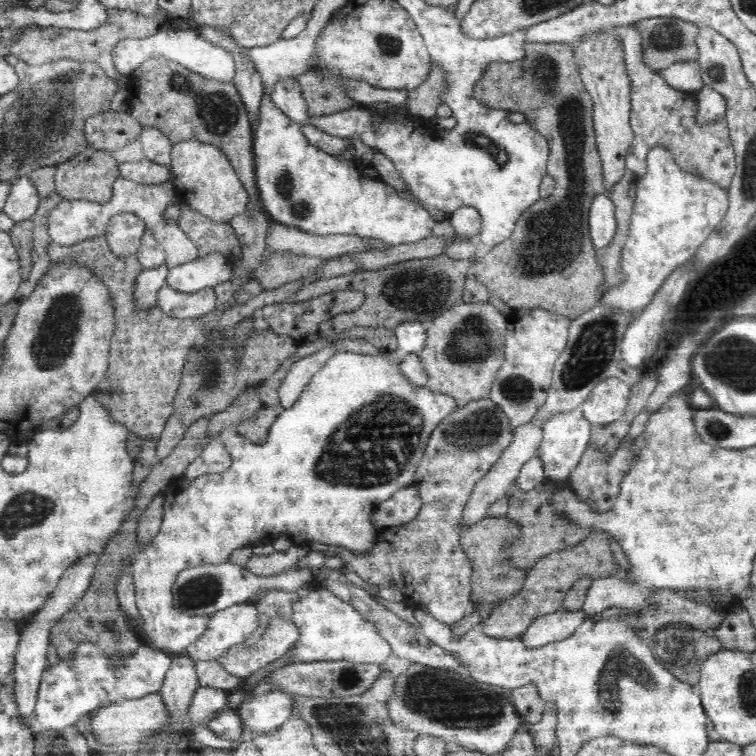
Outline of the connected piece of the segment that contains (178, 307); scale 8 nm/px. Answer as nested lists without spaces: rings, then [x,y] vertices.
[[[164,284],[158,290],[157,304],[172,318],[198,319],[217,308],[217,295],[214,288],[204,288],[196,294],[181,294]]]

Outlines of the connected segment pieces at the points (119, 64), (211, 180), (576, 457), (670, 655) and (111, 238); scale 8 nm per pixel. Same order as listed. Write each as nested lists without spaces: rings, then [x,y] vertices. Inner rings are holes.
[[[167,18],[160,30],[152,36],[146,38],[124,38],[116,44],[113,50],[113,62],[116,70],[129,76],[153,57],[164,57],[168,61],[173,61],[184,66],[192,72],[200,73],[204,78],[231,82],[236,74],[235,58],[224,50],[221,46],[216,46],[201,37],[200,28],[190,22],[190,19],[177,23],[171,18]]]
[[[196,139],[173,144],[169,172],[172,176],[171,181],[176,187],[176,194],[179,197],[178,202],[186,203],[192,210],[200,211],[200,214],[207,216],[210,220],[228,224],[232,222],[234,216],[246,211],[249,194],[246,192],[242,182],[240,182],[228,157],[219,148]]]
[[[576,408],[572,412],[551,414],[547,421],[543,422],[543,439],[537,450],[544,465],[545,476],[548,479],[567,480],[574,470],[585,450],[589,447],[592,429],[594,426],[586,420],[583,408]]]
[[[666,624],[646,640],[660,664],[664,664],[671,673],[682,682],[697,686],[701,664],[711,655],[723,649],[722,643],[709,632],[700,631],[688,624]]]
[[[120,213],[110,219],[104,235],[116,257],[128,259],[128,254],[137,254],[145,230],[144,221],[136,214]]]

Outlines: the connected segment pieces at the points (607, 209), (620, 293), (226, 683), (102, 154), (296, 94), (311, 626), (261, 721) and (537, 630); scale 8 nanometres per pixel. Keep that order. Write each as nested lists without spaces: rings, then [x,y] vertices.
[[[596,194],[596,198],[592,198],[588,226],[594,248],[604,248],[613,241],[617,231],[615,210],[615,202],[608,194]]]
[[[666,145],[655,146],[647,154],[646,174],[637,177],[636,190],[628,240],[620,254],[623,282],[602,295],[599,302],[610,310],[638,316],[651,304],[670,274],[691,261],[722,222],[728,210],[728,191],[710,179],[682,169]]]
[[[194,661],[194,666],[199,678],[199,686],[202,688],[217,688],[227,692],[236,691],[240,682],[244,679],[228,673],[220,661]]]
[[[85,147],[78,156],[54,166],[57,194],[68,200],[86,199],[104,204],[111,199],[114,181],[121,174],[119,164],[107,151]]]
[[[294,77],[280,80],[274,86],[270,97],[272,97],[274,105],[280,108],[294,122],[301,126],[310,123],[311,116],[308,114],[306,99],[302,95],[302,87],[300,87],[300,83]]]
[[[311,587],[305,597],[298,598],[294,604],[293,618],[299,630],[291,663],[345,660],[362,664],[384,664],[393,654],[390,643],[386,642],[376,627],[352,604],[340,600],[327,588]]]
[[[272,690],[238,706],[239,717],[246,730],[245,739],[256,739],[260,734],[272,734],[291,718],[295,705],[294,694]]]
[[[562,609],[552,614],[542,614],[534,620],[521,636],[528,648],[538,648],[553,642],[563,641],[578,630],[584,622],[584,611]]]

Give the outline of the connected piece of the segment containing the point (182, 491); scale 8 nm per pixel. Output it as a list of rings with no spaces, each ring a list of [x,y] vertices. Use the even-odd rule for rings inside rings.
[[[366,350],[361,352],[335,352],[324,362],[324,366],[313,374],[310,382],[306,384],[305,390],[302,392],[300,399],[292,407],[284,409],[278,418],[274,420],[270,427],[270,432],[263,444],[256,444],[246,440],[243,436],[237,433],[236,426],[224,428],[218,436],[218,440],[224,443],[224,446],[230,451],[232,457],[232,464],[228,470],[220,473],[202,474],[188,480],[185,475],[180,478],[173,479],[169,483],[166,497],[166,511],[164,512],[162,524],[160,526],[160,533],[148,543],[148,546],[137,548],[134,560],[130,563],[132,569],[132,577],[134,577],[134,586],[137,592],[137,607],[139,617],[141,618],[141,636],[146,636],[143,644],[155,646],[164,652],[172,654],[173,658],[184,655],[186,648],[196,642],[204,630],[208,628],[208,622],[212,615],[200,615],[191,617],[180,612],[173,605],[172,586],[177,579],[178,574],[186,568],[201,565],[202,563],[220,564],[228,562],[228,558],[236,548],[252,546],[253,544],[260,544],[263,542],[272,542],[274,539],[282,536],[289,539],[298,545],[321,543],[330,545],[332,547],[342,547],[352,551],[352,553],[367,553],[370,548],[376,548],[378,542],[378,530],[372,526],[369,521],[369,516],[375,511],[381,502],[392,498],[394,493],[400,489],[412,486],[415,474],[424,458],[424,450],[430,438],[430,434],[434,429],[446,418],[457,410],[457,405],[454,398],[449,394],[435,393],[428,388],[428,385],[420,387],[413,385],[410,381],[406,380],[400,365],[387,360],[384,356],[369,354]]]

